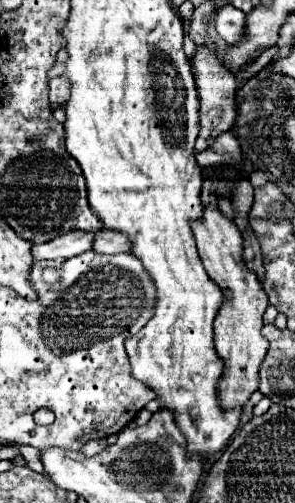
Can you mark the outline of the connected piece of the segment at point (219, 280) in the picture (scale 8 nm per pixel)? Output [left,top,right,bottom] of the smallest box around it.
[193,211,269,407]

